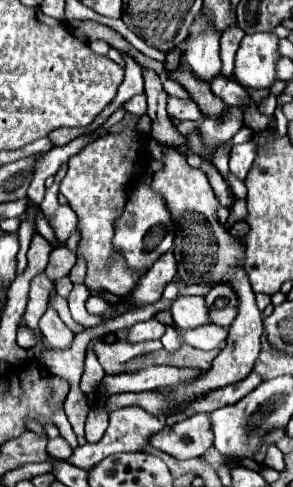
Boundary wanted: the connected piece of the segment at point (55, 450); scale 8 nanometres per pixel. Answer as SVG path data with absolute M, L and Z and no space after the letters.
M57 436L57 438L53 438L53 440L47 442L47 454L49 454L49 458L53 458L53 460L67 460L67 456L69 456L71 452L73 452L73 450L69 450L69 448L65 446L65 440L63 440L61 436Z

